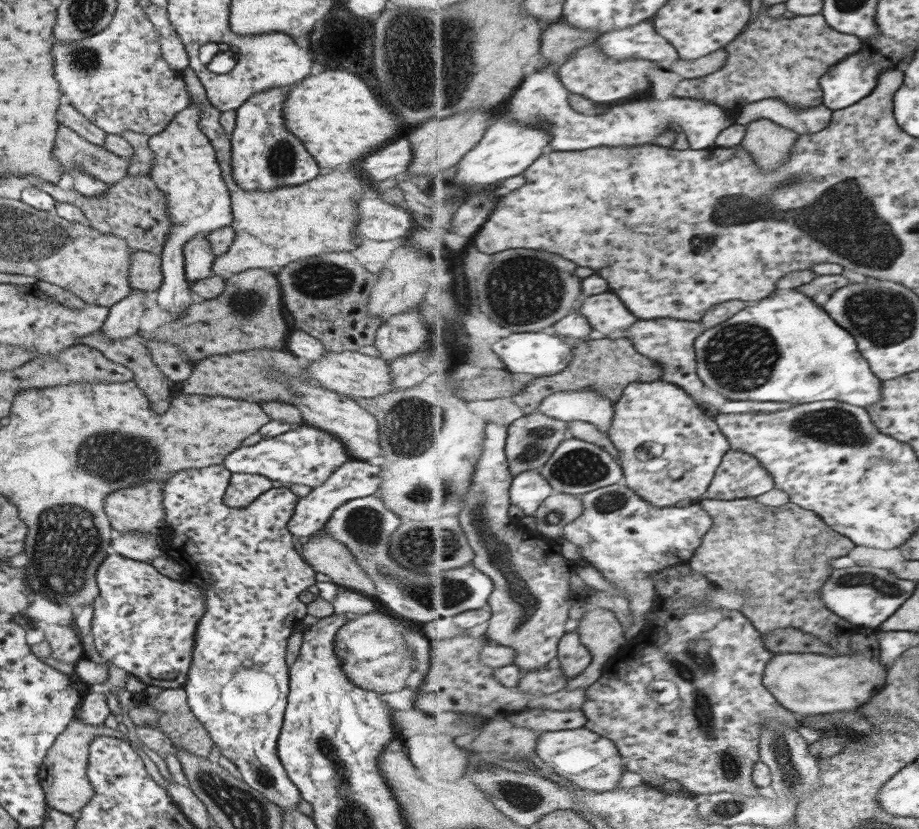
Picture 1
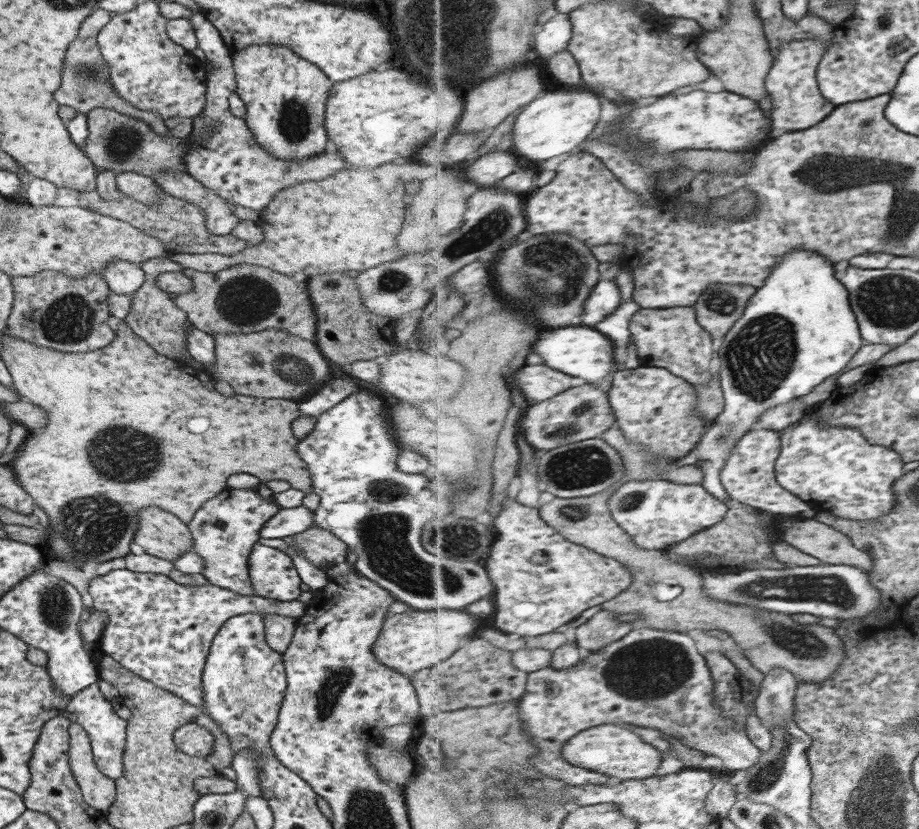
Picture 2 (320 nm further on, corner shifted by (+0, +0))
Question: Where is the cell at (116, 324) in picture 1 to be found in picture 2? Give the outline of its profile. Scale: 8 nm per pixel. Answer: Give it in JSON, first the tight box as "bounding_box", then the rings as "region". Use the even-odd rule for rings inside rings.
{"bounding_box":[102,260,144,295],"region":[[[113,260],[102,270],[102,277],[111,293],[132,295],[144,281],[139,265],[123,260]]]}

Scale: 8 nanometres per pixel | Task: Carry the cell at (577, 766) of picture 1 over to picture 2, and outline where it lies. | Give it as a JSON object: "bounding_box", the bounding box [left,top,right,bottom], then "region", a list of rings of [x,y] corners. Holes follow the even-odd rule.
{"bounding_box":[562,724,665,781],"region":[[[615,724],[600,725],[582,731],[569,740],[562,753],[571,764],[617,777],[623,781],[655,776],[665,755],[655,746],[644,742],[639,734]]]}

